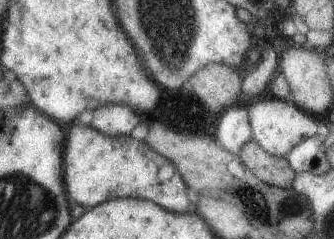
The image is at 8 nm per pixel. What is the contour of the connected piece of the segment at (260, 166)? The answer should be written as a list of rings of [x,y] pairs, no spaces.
[[[251,139],[243,147],[239,156],[258,179],[280,189],[292,188],[296,172],[285,157],[276,157],[265,152],[255,139]]]

